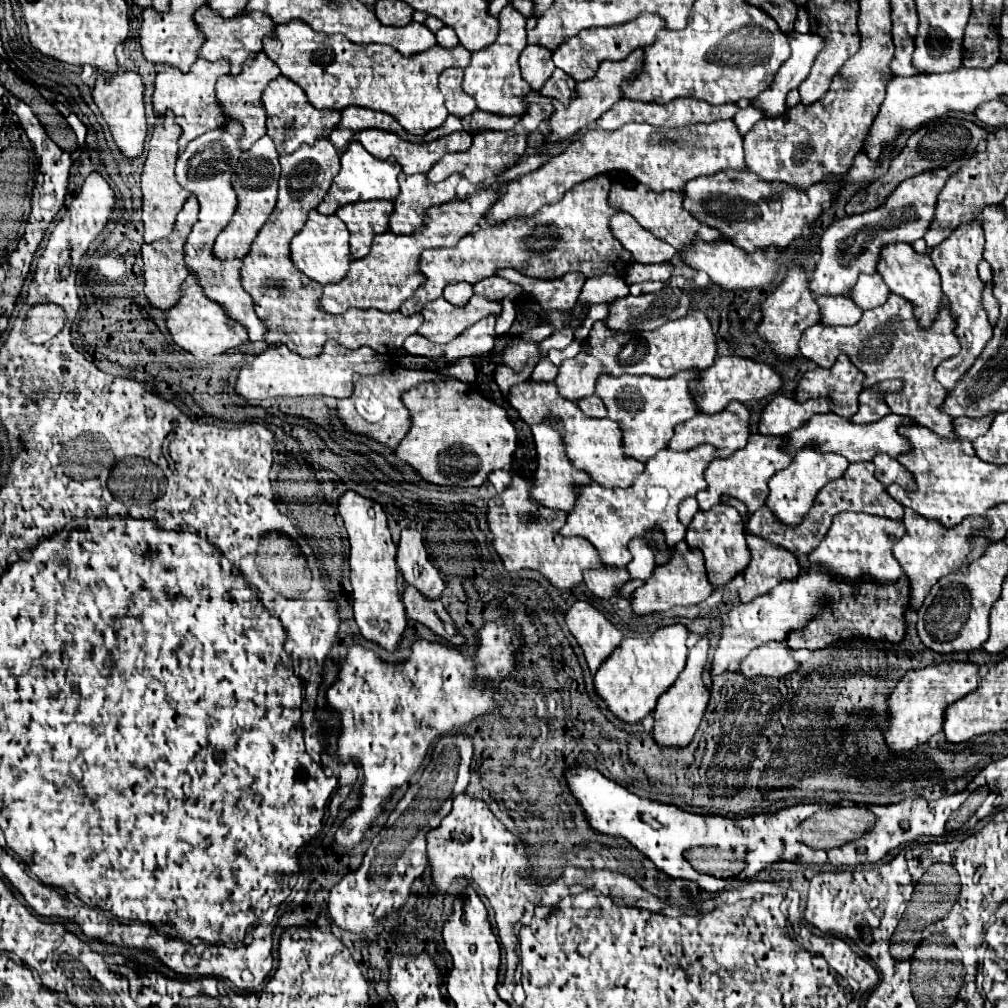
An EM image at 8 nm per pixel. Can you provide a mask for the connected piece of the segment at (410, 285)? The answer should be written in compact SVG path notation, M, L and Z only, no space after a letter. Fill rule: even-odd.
M483 185L475 193L471 193L467 199L453 199L443 205L431 207L429 221L423 223L423 227L415 229L407 235L397 233L381 233L373 239L371 253L363 259L355 259L349 273L337 281L325 285L321 305L327 313L345 313L349 307L359 309L379 309L379 311L397 311L399 305L411 297L417 291L417 285L425 283L425 275L419 269L421 253L426 249L453 247L459 239L463 239L467 233L471 233L485 217L485 213L493 207L493 203L503 195L503 185Z

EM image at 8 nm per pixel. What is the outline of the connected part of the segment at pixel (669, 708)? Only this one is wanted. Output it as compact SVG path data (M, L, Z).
M711 631L703 633L701 639L697 641L697 645L693 649L689 649L689 657L687 657L687 665L685 665L683 673L677 677L677 681L671 685L671 689L667 689L663 693L663 697L657 701L657 707L653 711L653 717L655 717L653 737L659 745L667 745L667 747L687 745L693 739L693 735L703 719L703 713L705 713L709 697L711 697L709 689L703 683L703 669L707 663L709 641L711 641Z

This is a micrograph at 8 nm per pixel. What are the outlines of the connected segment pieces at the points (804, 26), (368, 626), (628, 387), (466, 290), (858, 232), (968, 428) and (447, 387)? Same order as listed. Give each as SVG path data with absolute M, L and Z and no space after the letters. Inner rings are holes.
M799 7L799 11L797 11L795 31L797 33L809 33L809 15L807 15L807 9L803 9L803 7Z
M347 489L337 503L337 511L345 523L349 535L349 561L351 561L351 587L353 587L353 609L355 621L365 639L381 643L385 649L393 651L403 629L407 627L405 607L395 585L397 565L395 565L395 545L391 541L387 515L383 505L367 499L351 489Z
M689 369L669 379L657 379L649 375L601 375L597 379L597 395L605 403L609 419L621 423L621 427L625 429L625 447L629 449L631 457L647 461L649 457L653 457L653 453L669 445L673 427L677 423L689 421L691 417L701 413L693 397L695 393L691 391L691 383L699 379L699 373L699 369Z
M465 281L449 283L449 285L445 287L445 291L443 291L443 297L445 297L449 303L455 303L455 305L465 305L471 295L473 295L473 285L471 285L471 283L465 283Z
M925 171L899 183L899 187L877 209L831 223L819 243L821 255L811 281L811 291L815 295L849 295L849 289L855 285L859 273L875 271L877 253L881 253L881 245L885 245L885 241L915 243L921 239L933 221L937 193L943 189L943 185L943 177L939 177L935 171Z
M989 413L983 419L969 419L969 417L955 417L953 419L953 433L959 441L975 441L977 437L985 435L993 423L997 413Z
M425 383L403 393L403 401L411 411L411 431L397 445L395 453L413 465L425 481L463 487L481 485L491 471L511 465L517 435L507 411L483 395L465 389L465 383Z

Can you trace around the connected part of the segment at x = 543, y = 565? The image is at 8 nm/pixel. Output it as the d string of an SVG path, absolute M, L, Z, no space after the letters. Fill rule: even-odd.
M513 473L511 485L489 501L487 521L493 533L493 547L499 553L507 571L515 573L521 569L541 571L555 587L571 589L583 583L583 571L587 569L605 569L597 549L589 545L583 537L563 537L561 527L565 525L567 513L541 507L541 503L531 499L533 481L529 477Z

